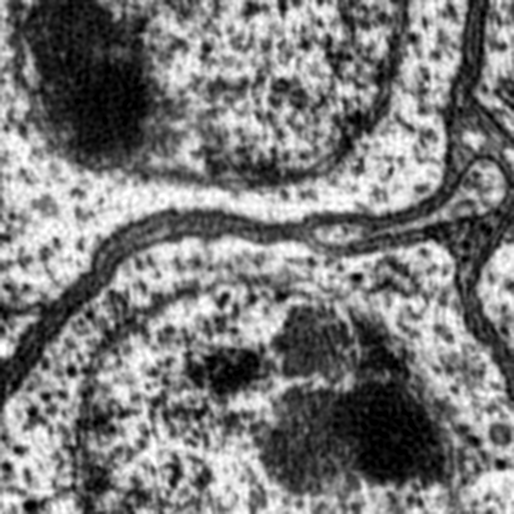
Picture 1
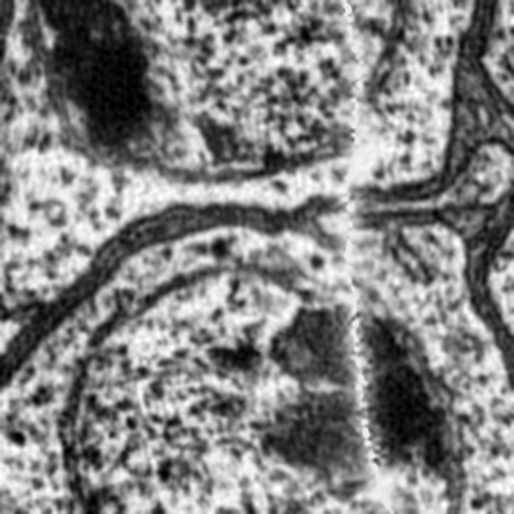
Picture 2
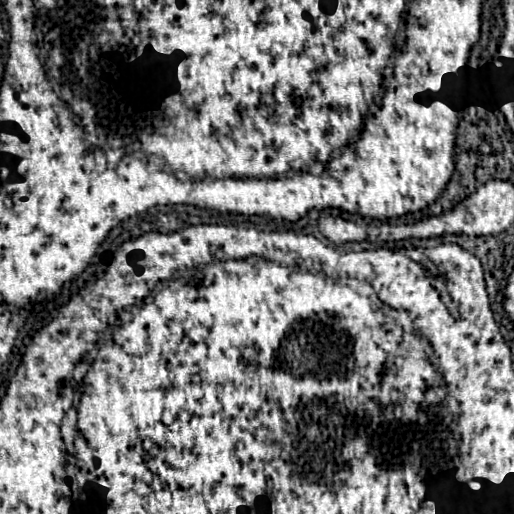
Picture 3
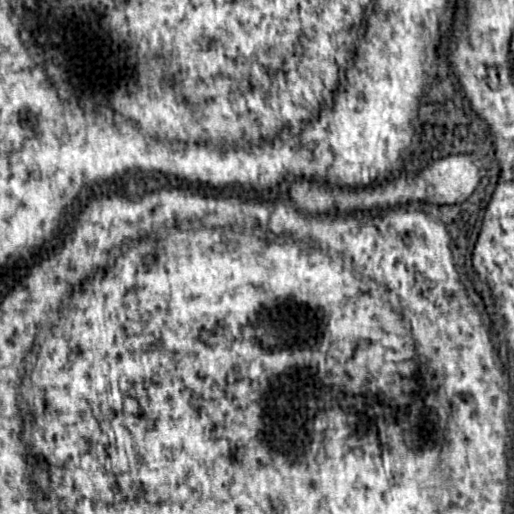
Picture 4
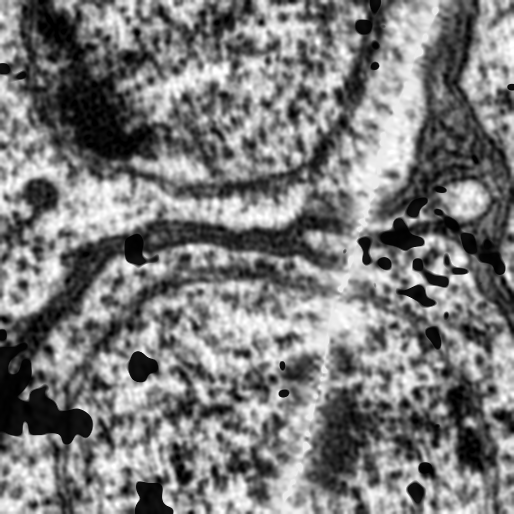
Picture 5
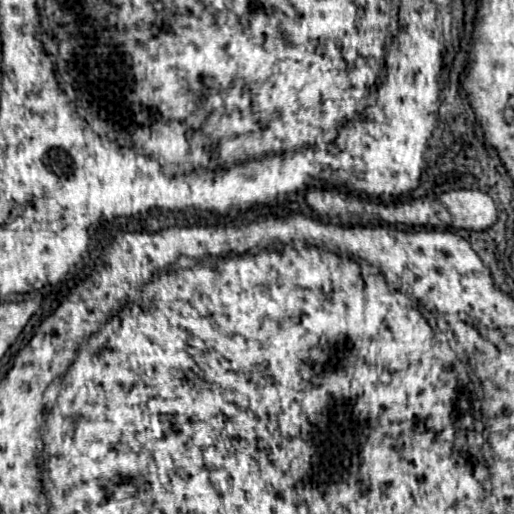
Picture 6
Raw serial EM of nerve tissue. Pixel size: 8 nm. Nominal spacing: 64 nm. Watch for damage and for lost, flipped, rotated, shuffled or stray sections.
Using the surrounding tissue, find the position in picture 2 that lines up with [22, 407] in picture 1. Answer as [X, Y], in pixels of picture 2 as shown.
[18, 399]

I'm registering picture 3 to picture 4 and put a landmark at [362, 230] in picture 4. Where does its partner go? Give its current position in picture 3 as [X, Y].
[393, 258]

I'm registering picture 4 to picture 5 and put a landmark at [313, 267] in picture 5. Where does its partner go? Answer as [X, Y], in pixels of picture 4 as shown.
[296, 215]

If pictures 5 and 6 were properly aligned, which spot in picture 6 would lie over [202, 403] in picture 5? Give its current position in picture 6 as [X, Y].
[206, 380]

